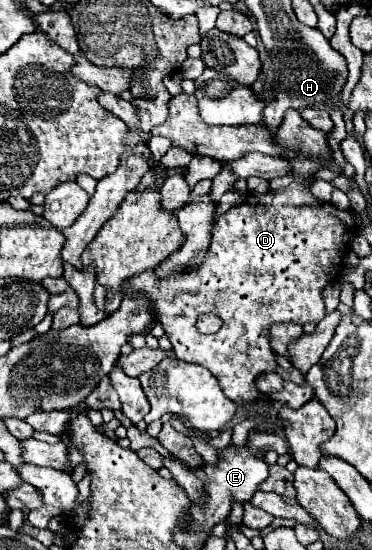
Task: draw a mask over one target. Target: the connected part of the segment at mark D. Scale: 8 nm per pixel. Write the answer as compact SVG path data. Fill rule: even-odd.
M288 110L276 132L276 142L294 150L302 150L302 158L290 160L292 172L288 176L270 180L268 194L250 194L248 202L232 206L228 212L216 218L212 230L212 244L200 266L190 268L182 274L172 274L170 278L156 278L154 270L148 270L146 274L138 274L138 278L126 282L126 296L144 296L152 302L152 312L156 320L162 324L168 340L172 342L174 356L178 360L194 362L208 368L220 382L224 394L240 408L244 408L250 418L262 414L262 400L258 400L260 392L256 388L256 378L264 372L274 372L278 368L278 364L274 362L276 354L272 352L268 342L270 324L318 324L326 316L322 290L340 274L350 232L354 232L356 226L356 216L352 212L344 212L332 204L318 202L310 194L310 186L306 184L308 178L324 166L322 156L330 152L326 144L328 136L330 134L324 134L322 130L308 126L300 118L298 110ZM204 312L222 318L222 328L216 334L204 336L196 330L196 320Z

